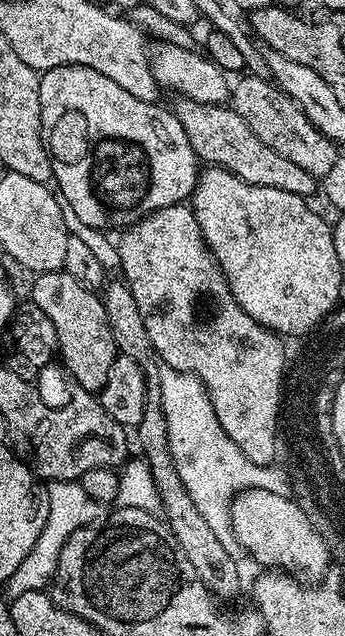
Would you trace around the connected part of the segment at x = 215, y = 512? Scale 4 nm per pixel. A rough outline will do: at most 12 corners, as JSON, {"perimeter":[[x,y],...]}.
{"perimeter":[[163,370],[162,412],[184,489],[233,548],[244,491],[289,496],[278,467],[224,433],[197,377]]}

